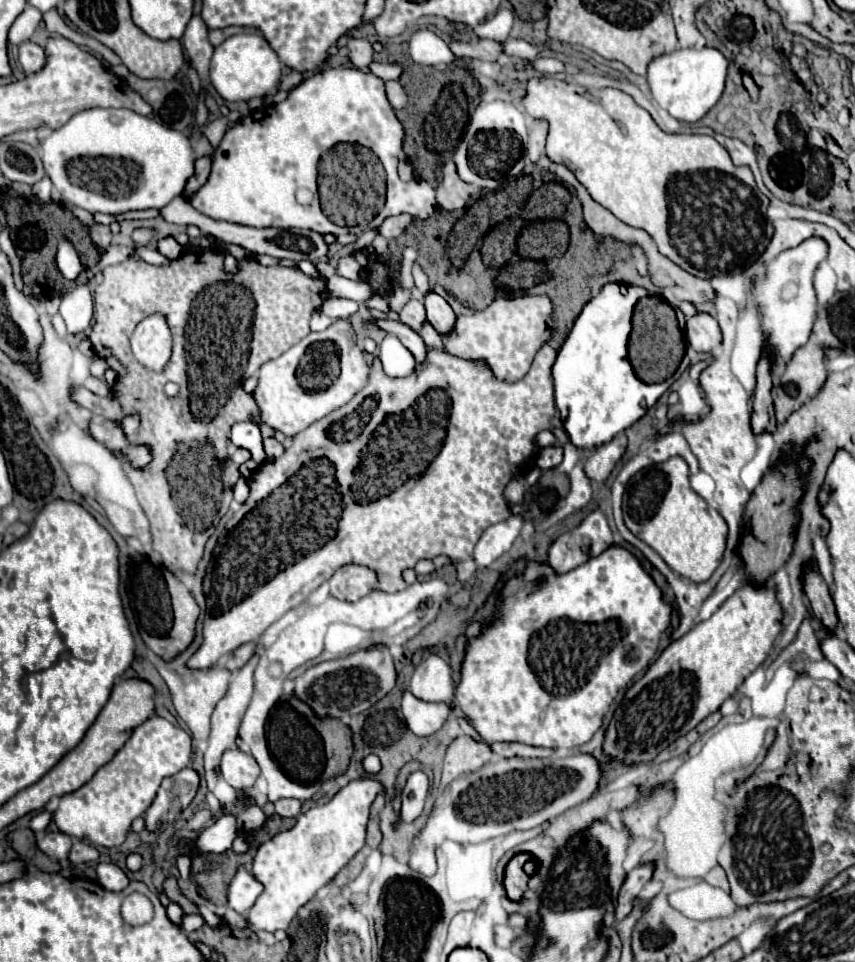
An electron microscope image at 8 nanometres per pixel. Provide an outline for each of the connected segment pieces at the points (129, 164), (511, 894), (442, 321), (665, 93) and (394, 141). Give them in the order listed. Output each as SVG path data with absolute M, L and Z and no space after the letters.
M90 108L78 112L60 130L54 130L40 142L40 154L54 188L62 198L88 212L124 214L130 210L164 208L174 196L182 194L188 178L194 174L194 152L186 134L176 132L152 118L140 116L132 110Z
M516 854L504 870L504 888L506 888L506 896L510 900L520 900L522 892L526 890L526 882L528 882L528 874L524 872L524 864L530 860L528 854Z
M432 290L426 292L424 294L424 308L426 308L426 320L440 334L446 334L448 330L452 330L454 320L456 320L456 314L454 314L454 310L450 308L450 304L442 296L438 296Z
M678 48L670 54L660 54L656 56L650 64L648 64L648 86L650 86L650 92L654 96L654 100L666 108L676 120L682 120L682 122L698 122L722 96L724 92L724 82L726 82L726 72L728 72L728 60L726 56L718 50L718 48L702 48L702 50L696 50L696 48Z
M324 68L300 82L296 88L292 88L284 102L252 110L224 134L212 158L212 172L208 176L208 182L200 186L196 194L192 194L190 204L198 212L214 220L236 222L252 228L304 228L320 234L338 236L338 226L332 224L320 210L316 188L318 166L320 178L328 178L328 182L344 186L344 198L348 198L348 206L356 206L356 226L364 224L364 214L377 214L370 222L372 229L378 228L384 218L398 216L402 212L424 220L436 210L434 188L424 180L402 182L398 178L396 166L402 152L402 138L402 124L386 98L386 88L380 78L376 78L372 72L362 72L358 68Z

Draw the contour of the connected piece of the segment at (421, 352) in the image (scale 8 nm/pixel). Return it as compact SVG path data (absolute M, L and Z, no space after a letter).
M380 318L380 320L374 320L374 322L370 322L370 324L374 324L376 328L384 330L384 332L388 332L388 334L398 336L400 342L414 354L414 358L416 358L418 362L422 362L422 360L426 358L426 344L424 344L424 340L422 340L422 338L418 336L418 332L414 332L410 326L406 326L406 324L398 322L398 320L388 320L388 318Z

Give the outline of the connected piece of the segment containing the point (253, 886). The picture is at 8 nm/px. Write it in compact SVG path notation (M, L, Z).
M242 866L238 868L234 880L230 882L230 888L228 888L228 906L232 910L236 910L238 914L246 914L256 898L262 894L264 886Z

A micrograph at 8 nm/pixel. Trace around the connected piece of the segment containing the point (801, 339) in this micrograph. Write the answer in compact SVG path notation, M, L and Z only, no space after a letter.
M812 236L798 244L796 248L784 250L778 258L768 264L768 272L754 280L754 298L762 310L762 332L766 336L766 344L772 348L772 378L774 382L784 372L788 358L796 352L796 348L808 342L814 318L816 318L816 292L814 292L814 272L818 264L828 256L828 244Z

